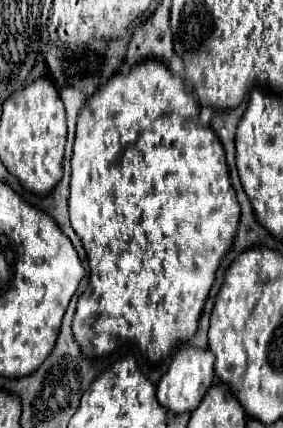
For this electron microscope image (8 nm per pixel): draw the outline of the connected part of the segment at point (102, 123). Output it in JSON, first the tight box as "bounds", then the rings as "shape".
{"bounds":[68,59,240,361],"shape":[[[148,59],[148,61],[138,63],[128,75],[116,73],[98,93],[94,93],[88,99],[88,103],[84,105],[84,109],[78,115],[76,141],[74,141],[70,163],[72,163],[70,199],[68,199],[70,221],[86,249],[88,265],[90,265],[90,283],[78,299],[78,309],[76,309],[74,323],[72,323],[74,339],[80,345],[82,353],[90,359],[108,355],[116,347],[116,343],[124,337],[124,341],[128,339],[128,341],[134,341],[138,347],[142,347],[150,361],[160,361],[180,341],[190,339],[194,335],[194,331],[198,329],[200,313],[204,309],[204,303],[206,303],[208,293],[216,279],[216,269],[220,267],[222,257],[234,245],[234,239],[236,239],[236,227],[240,221],[240,205],[238,205],[236,193],[230,185],[228,165],[224,159],[224,147],[222,147],[218,135],[210,127],[200,125],[198,105],[196,105],[194,97],[190,97],[190,93],[186,91],[182,77],[174,79],[172,71],[166,65],[162,65],[160,61]]]}

